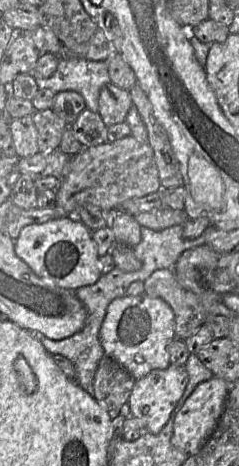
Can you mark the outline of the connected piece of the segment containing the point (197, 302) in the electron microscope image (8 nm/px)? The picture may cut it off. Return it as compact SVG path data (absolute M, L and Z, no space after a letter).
M159 269L144 281L144 293L149 297L161 298L172 308L175 316L175 339L186 340L195 334L205 324L206 315L210 307L223 301L223 296L210 289L196 294L184 288L178 281L172 269Z

